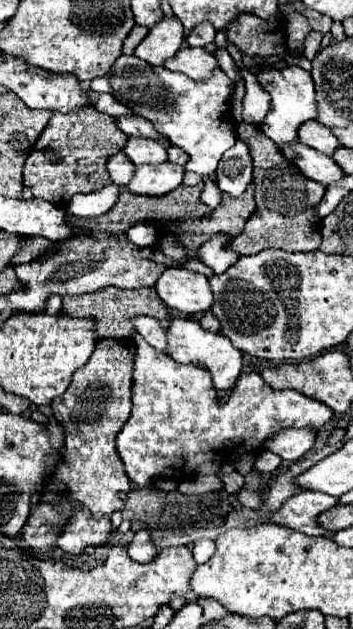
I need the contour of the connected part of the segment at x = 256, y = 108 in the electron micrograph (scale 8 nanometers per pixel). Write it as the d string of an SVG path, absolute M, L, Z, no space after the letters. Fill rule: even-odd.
M243 67L242 76L246 88L244 100L242 100L242 118L248 124L260 126L266 114L270 112L270 96L260 88L260 84L256 82L258 78L250 70Z

